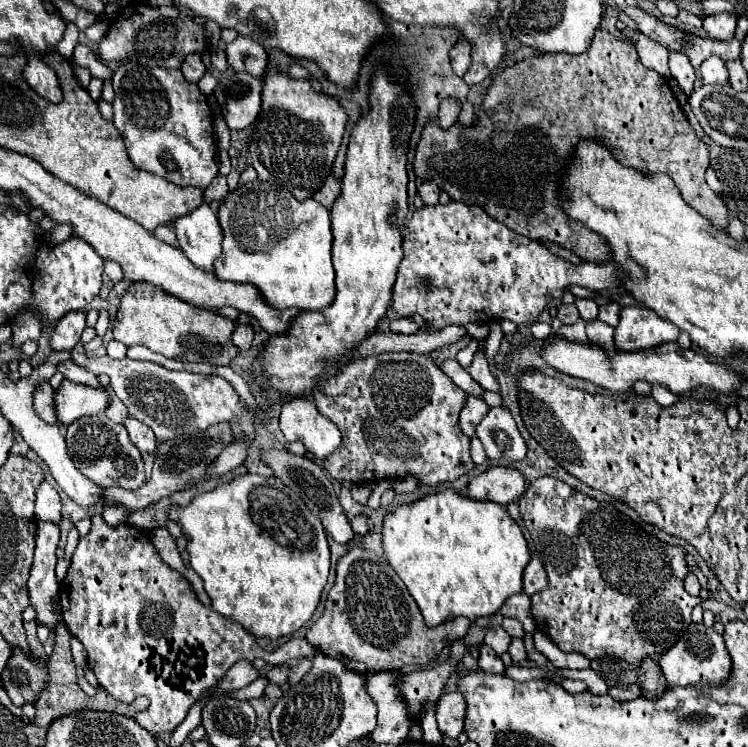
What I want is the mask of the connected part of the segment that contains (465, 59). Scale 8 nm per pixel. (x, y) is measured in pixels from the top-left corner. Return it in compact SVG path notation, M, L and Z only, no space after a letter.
M460 39L456 41L456 45L450 49L450 61L452 61L452 69L458 77L464 77L464 73L470 69L472 65L472 59L470 59L470 53L472 53L472 47L468 41Z

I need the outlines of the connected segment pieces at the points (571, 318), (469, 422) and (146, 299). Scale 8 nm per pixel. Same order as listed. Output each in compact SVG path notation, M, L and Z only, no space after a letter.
M558 305L556 317L558 317L564 325L572 325L572 323L576 323L576 321L580 319L576 305Z
M468 397L460 411L460 421L458 421L462 433L468 435L470 439L474 439L476 437L474 427L476 427L476 423L480 423L480 419L486 415L486 411L488 411L488 405L480 397Z
M138 281L132 283L130 289L124 293L112 333L114 339L122 341L126 347L144 345L150 351L162 353L170 359L188 363L230 365L230 361L238 355L238 347L232 343L234 327L236 323L228 317L220 317L210 309L184 303L152 283Z

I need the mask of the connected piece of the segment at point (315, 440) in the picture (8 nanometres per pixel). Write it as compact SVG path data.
M292 399L282 405L280 429L288 443L300 441L314 459L324 463L340 445L338 427L324 419L312 399Z

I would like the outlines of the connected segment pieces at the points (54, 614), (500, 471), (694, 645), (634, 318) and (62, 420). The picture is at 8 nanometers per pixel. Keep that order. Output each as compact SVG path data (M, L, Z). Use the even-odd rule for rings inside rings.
M38 521L34 563L28 579L30 605L36 609L36 623L48 627L52 633L62 621L58 607L60 583L56 579L56 547L60 539L60 529L54 523Z
M490 467L488 471L474 477L468 485L472 499L488 499L500 505L508 505L524 495L528 487L526 477L510 467Z
M692 623L688 627L686 635L674 647L670 647L666 653L662 653L662 657L658 659L658 665L666 677L668 687L690 687L690 685L712 687L712 685L724 683L724 679L728 679L732 661L730 661L730 655L724 647L720 633L716 633L712 627L706 627L704 623L698 623L698 625Z
M634 305L622 309L614 343L618 351L642 351L666 341L676 341L678 335L680 329L672 321L658 317L652 309Z
M64 379L54 395L54 409L60 425L70 425L80 417L98 415L108 407L110 395L106 391L92 391L90 387Z

